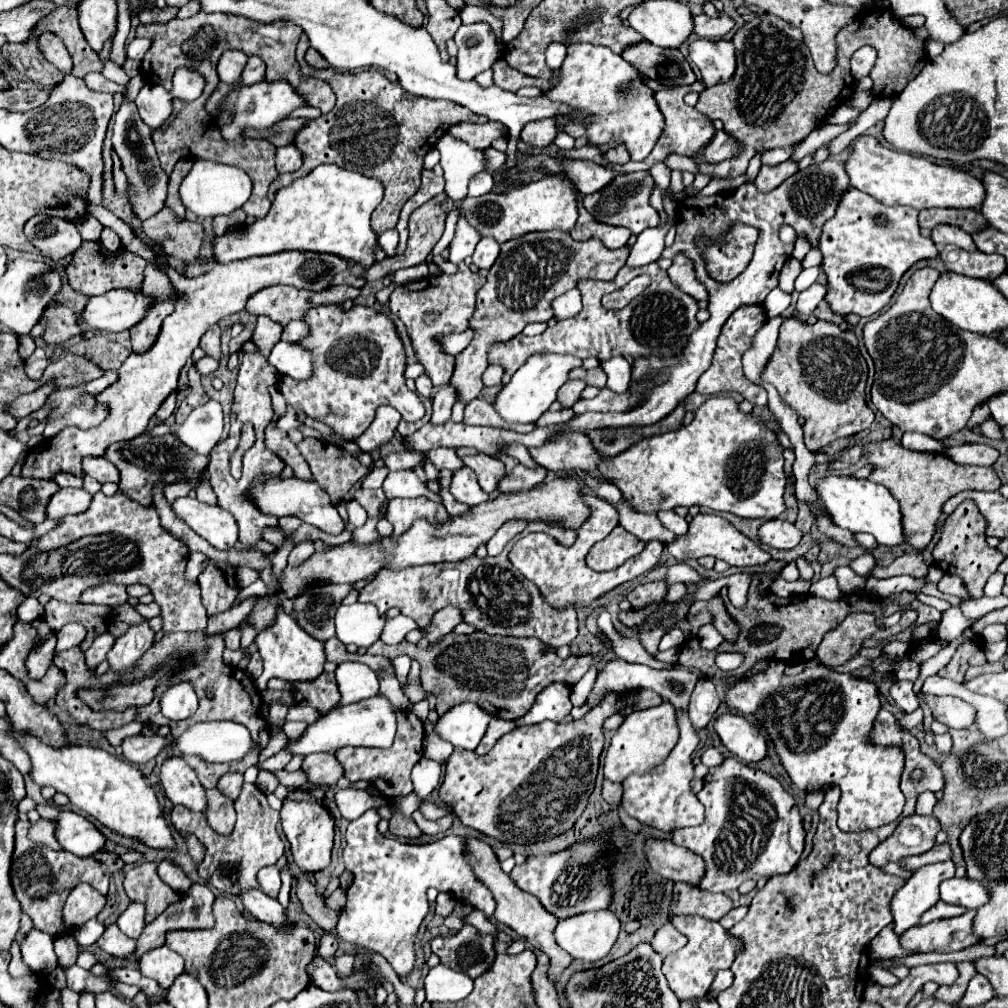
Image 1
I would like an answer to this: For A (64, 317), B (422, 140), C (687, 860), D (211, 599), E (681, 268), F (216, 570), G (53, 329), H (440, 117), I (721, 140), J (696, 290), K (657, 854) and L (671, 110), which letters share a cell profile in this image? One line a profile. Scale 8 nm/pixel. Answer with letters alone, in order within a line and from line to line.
A G
B H
C K
D F
E J
I
L

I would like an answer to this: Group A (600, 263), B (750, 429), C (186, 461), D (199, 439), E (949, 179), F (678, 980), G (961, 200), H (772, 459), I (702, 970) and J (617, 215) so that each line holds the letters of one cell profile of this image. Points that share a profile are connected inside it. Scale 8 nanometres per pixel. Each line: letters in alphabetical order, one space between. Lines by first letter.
A
B H
C
D
E G
F I
J

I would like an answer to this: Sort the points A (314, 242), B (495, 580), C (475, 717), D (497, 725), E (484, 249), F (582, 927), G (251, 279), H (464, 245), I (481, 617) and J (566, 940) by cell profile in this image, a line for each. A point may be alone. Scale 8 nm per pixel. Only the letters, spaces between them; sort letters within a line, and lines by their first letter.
A
B I
C
D
E
F J
G
H

